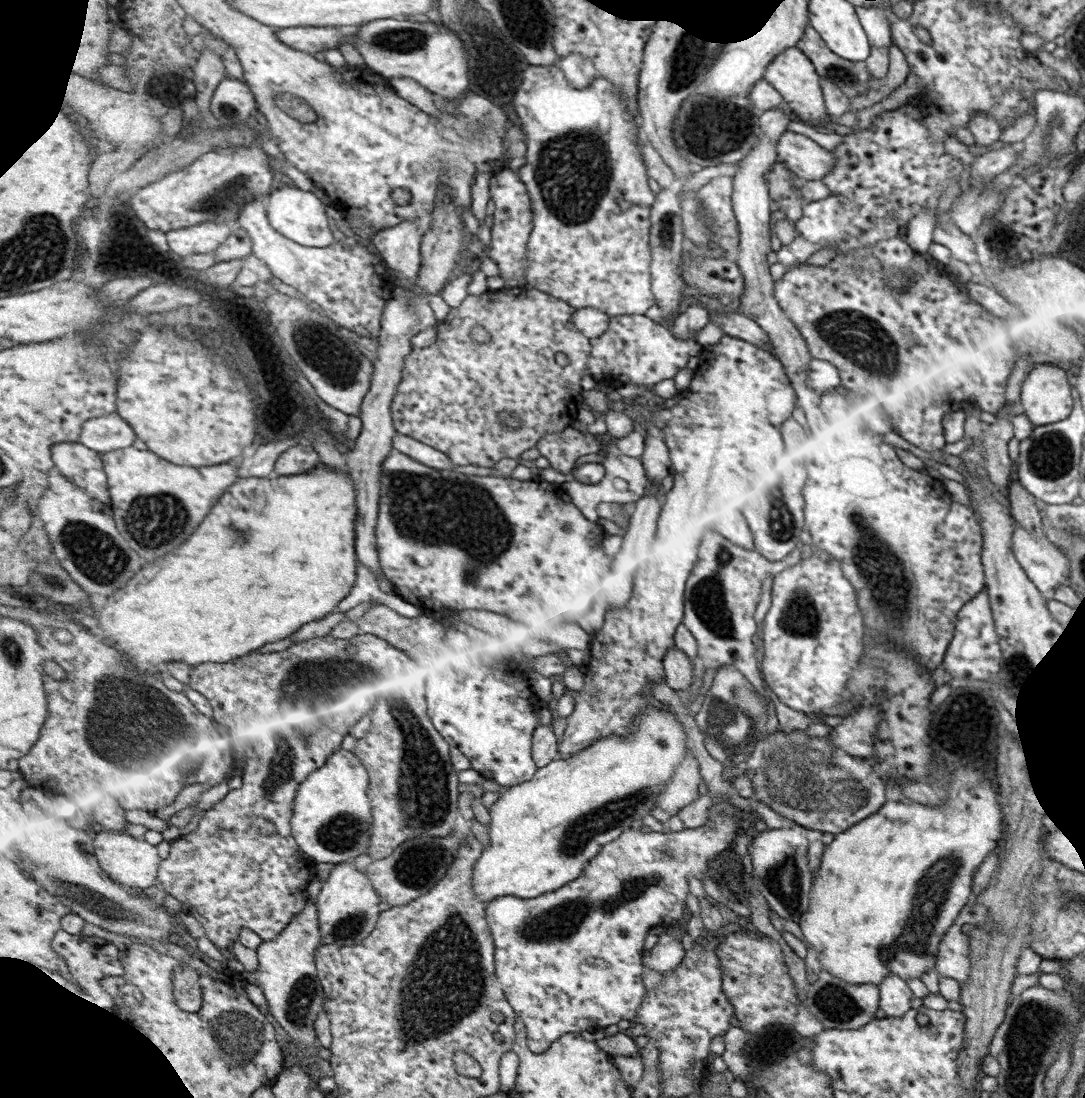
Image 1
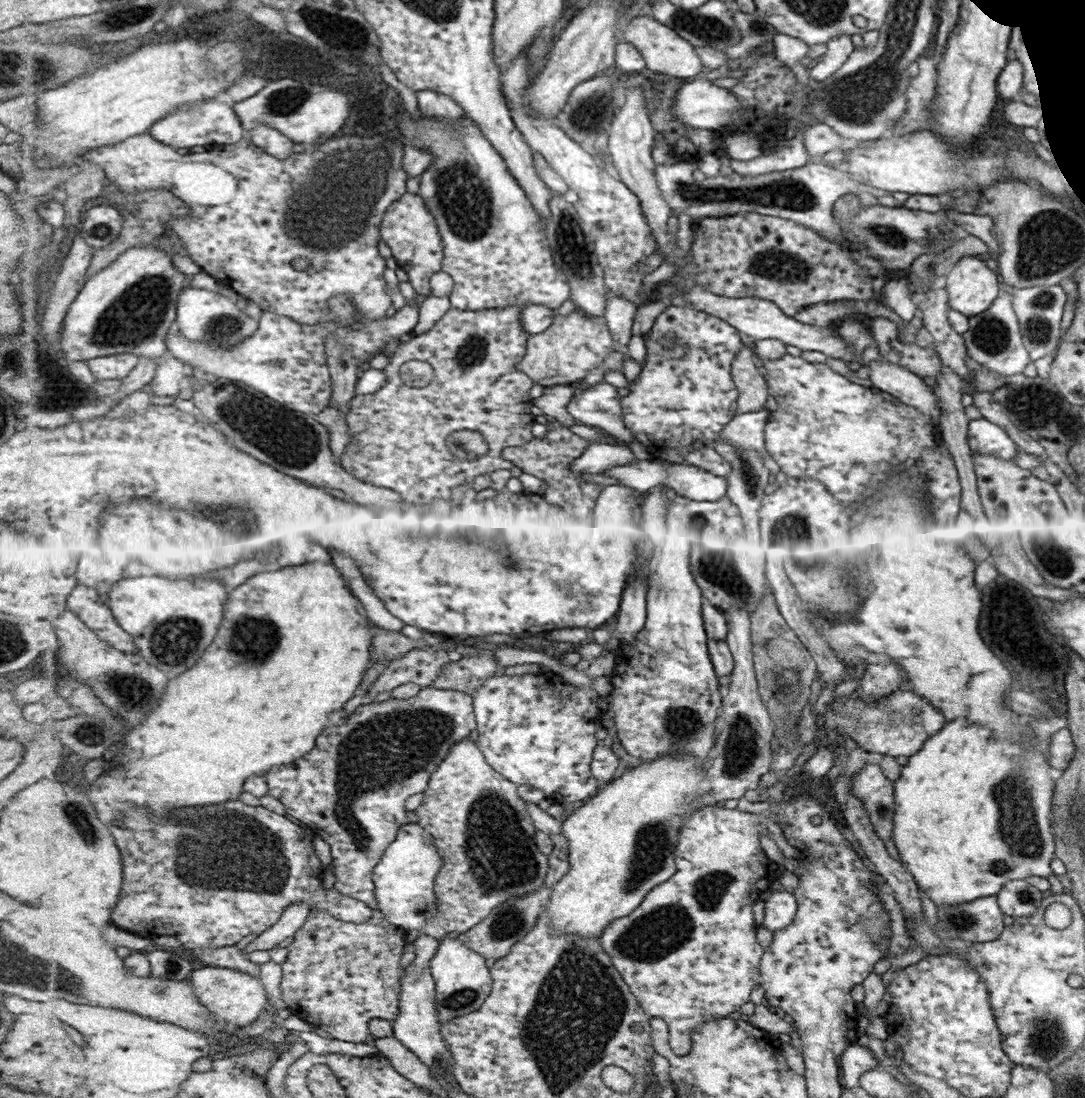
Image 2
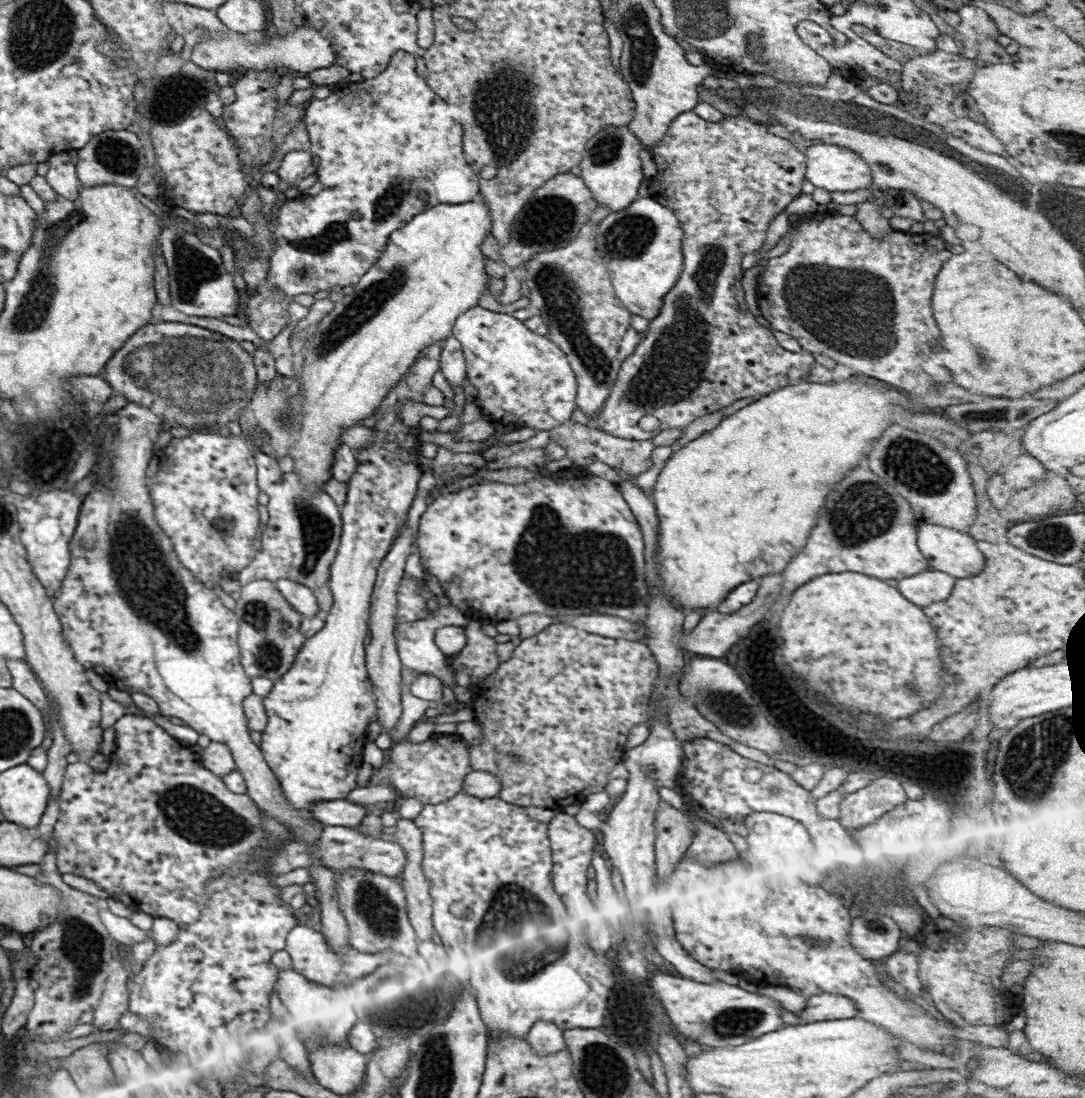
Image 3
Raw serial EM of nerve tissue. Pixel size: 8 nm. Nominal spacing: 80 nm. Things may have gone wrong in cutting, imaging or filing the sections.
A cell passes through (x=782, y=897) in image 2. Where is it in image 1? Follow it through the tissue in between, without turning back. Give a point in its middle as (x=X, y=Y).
(x=667, y=953)

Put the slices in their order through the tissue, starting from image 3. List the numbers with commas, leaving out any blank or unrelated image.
3, 1, 2

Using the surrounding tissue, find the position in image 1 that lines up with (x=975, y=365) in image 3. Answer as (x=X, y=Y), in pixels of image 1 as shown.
(x=22, y=647)

